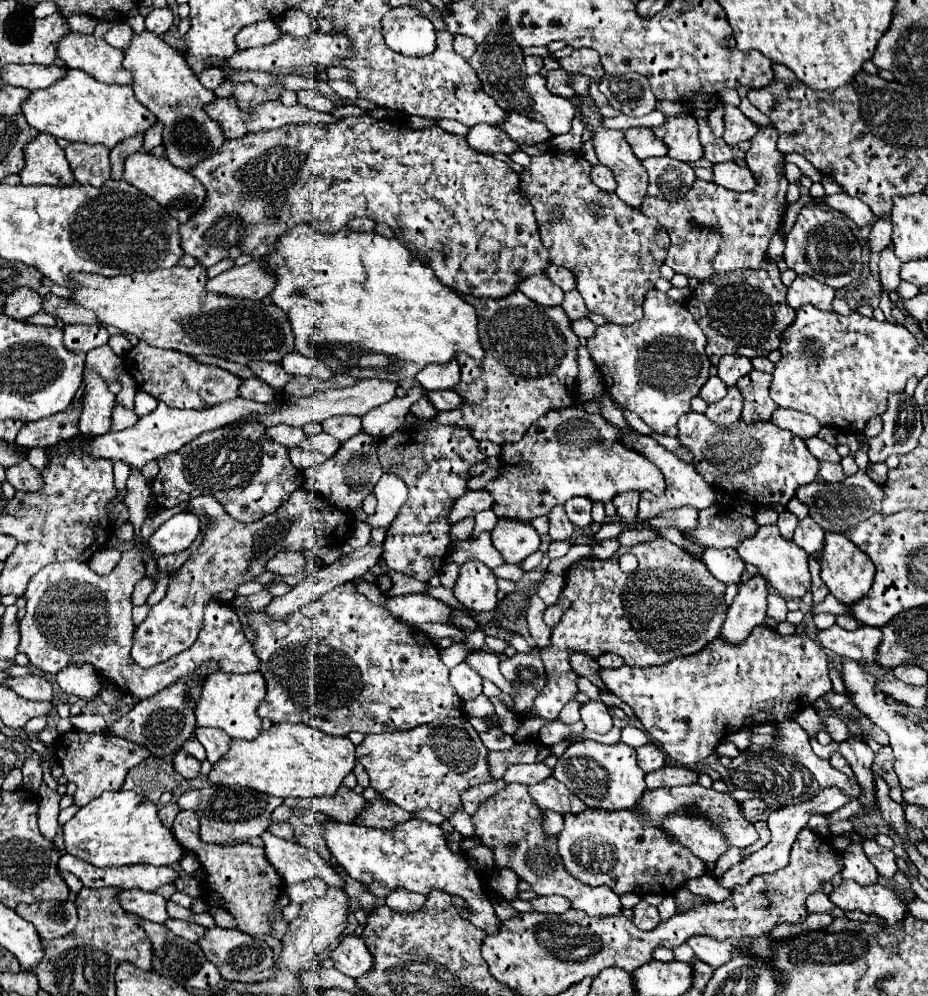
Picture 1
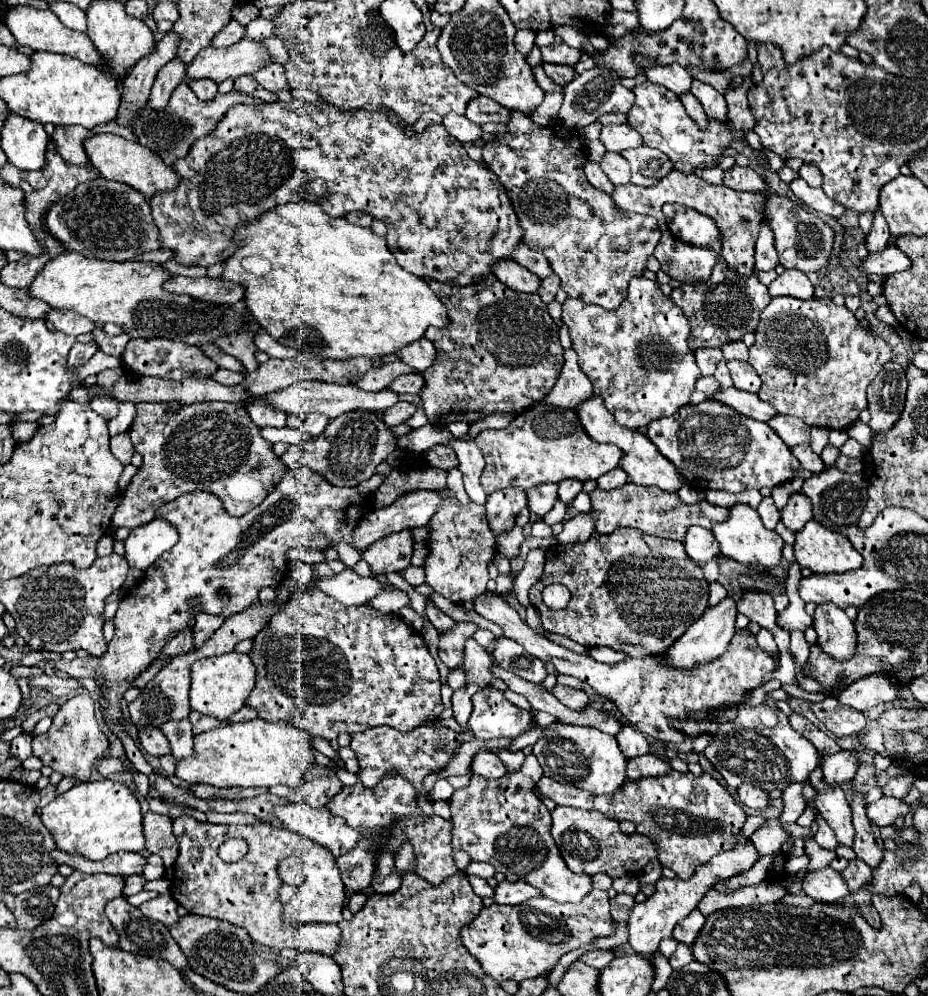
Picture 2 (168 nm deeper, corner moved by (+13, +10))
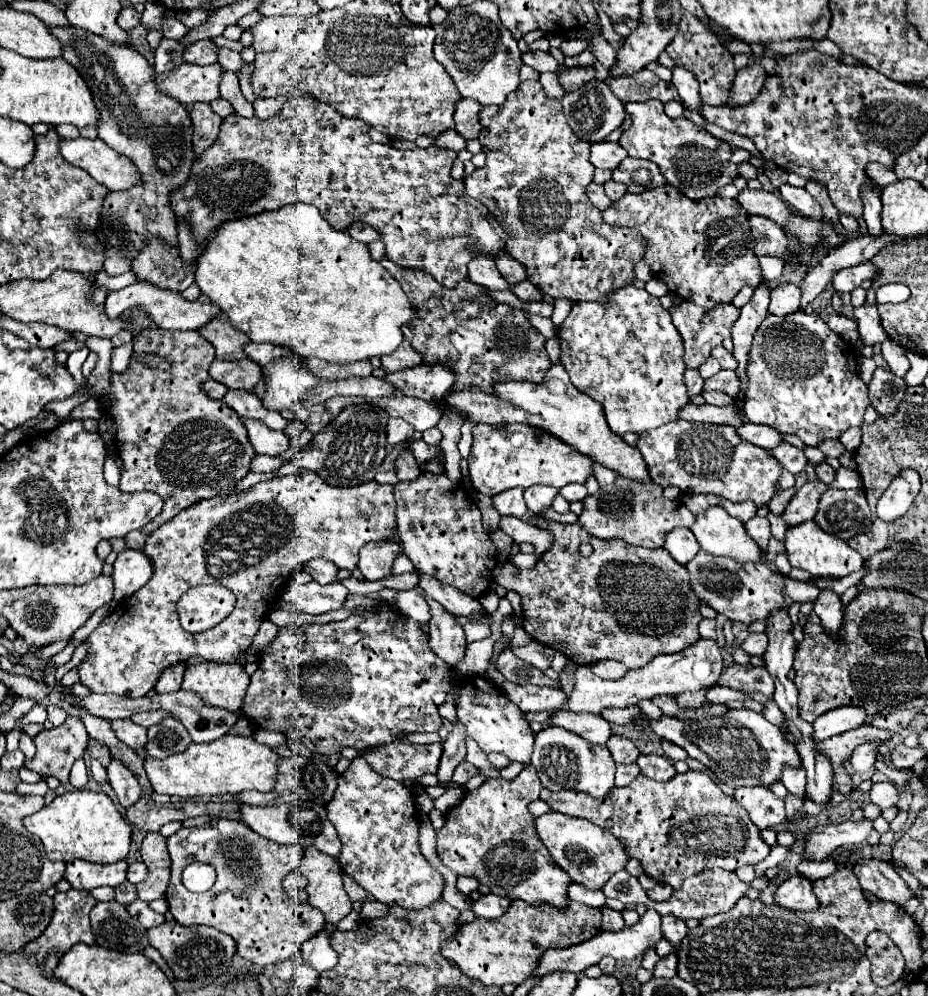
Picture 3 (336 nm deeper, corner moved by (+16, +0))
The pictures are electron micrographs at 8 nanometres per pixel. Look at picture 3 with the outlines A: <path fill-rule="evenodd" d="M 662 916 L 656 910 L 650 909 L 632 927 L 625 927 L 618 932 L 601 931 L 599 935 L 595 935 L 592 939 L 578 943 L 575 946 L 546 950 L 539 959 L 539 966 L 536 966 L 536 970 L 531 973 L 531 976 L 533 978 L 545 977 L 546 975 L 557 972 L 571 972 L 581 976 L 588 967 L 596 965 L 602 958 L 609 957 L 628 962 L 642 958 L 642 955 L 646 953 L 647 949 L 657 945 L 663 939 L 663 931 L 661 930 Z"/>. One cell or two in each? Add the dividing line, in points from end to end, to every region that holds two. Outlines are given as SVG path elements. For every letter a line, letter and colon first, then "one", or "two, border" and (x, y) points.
A: one

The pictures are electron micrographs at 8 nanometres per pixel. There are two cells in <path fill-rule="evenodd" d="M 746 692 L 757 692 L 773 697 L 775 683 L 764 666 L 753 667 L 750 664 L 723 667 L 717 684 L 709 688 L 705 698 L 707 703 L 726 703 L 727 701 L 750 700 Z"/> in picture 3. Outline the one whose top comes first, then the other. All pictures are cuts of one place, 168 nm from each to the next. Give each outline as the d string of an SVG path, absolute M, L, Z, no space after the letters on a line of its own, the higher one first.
M736 662L723 667L716 685L727 685L742 692L757 692L770 698L775 692L775 683L764 666L737 665Z
M715 685L709 688L705 698L707 703L726 703L727 701L741 701L750 700L746 692L738 691L728 687L727 685Z

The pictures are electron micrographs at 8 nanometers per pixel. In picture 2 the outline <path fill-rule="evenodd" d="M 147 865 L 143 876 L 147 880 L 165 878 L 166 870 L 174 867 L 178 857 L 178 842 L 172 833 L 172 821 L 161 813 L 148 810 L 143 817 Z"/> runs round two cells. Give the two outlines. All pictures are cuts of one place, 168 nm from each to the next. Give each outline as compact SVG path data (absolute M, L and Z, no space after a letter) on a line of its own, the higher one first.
M148 810L143 817L143 827L146 853L161 858L167 869L174 867L178 857L178 842L172 833L171 819Z
M147 854L147 865L145 865L142 873L147 880L165 878L166 870L167 868L165 868L165 864L161 858L157 855Z

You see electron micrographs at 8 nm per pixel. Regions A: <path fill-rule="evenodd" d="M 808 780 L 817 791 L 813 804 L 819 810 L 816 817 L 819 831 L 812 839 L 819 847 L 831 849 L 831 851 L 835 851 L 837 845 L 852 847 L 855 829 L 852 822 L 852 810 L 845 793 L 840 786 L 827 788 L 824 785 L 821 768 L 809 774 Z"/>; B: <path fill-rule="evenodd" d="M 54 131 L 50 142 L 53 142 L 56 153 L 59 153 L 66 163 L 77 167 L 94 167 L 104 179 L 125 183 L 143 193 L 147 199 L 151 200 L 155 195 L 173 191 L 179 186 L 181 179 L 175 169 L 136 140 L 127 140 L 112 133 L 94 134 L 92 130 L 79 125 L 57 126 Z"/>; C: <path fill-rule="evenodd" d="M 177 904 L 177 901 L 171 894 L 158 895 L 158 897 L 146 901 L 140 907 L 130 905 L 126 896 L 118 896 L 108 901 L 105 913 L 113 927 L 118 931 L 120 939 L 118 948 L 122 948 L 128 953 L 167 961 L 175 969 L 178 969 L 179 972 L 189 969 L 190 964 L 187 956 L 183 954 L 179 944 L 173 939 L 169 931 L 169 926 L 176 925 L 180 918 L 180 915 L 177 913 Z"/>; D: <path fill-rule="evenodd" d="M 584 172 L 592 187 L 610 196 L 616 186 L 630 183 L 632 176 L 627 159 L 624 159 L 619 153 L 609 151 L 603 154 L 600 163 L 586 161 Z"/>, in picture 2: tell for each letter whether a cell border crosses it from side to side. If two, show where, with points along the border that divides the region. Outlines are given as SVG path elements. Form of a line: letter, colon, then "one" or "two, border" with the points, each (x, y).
A: two, border (820, 813), (820, 817), (839, 844)
B: two, border (93, 134), (82, 144), (84, 152), (93, 166)
C: two, border (138, 907), (144, 916), (153, 918), (168, 926)
D: two, border (600, 163), (602, 172), (616, 185)

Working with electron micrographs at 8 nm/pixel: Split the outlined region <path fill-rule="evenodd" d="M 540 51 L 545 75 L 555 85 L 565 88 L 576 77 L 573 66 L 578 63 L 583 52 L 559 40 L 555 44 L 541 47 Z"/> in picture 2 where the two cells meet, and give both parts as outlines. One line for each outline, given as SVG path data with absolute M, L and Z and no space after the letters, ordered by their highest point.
M559 40L555 44L541 47L540 51L543 62L569 65L570 67L577 64L583 54L579 49L574 49L567 45L567 43Z
M543 62L542 69L544 69L545 75L547 75L555 85L564 88L567 83L571 82L576 77L573 67L569 65Z

